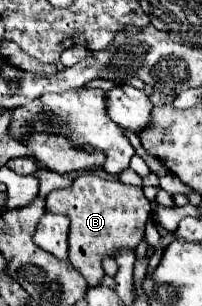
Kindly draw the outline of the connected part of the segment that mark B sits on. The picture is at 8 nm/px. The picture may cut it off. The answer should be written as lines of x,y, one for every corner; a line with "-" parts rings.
79,175
71,187
51,191
45,203
49,213
63,213
69,217
69,263
91,287
105,275
101,259
105,255
113,257
117,245
129,245
129,249
135,249
145,237
145,221
151,215
151,203
143,195
143,189
125,185
117,179
103,179
99,175

